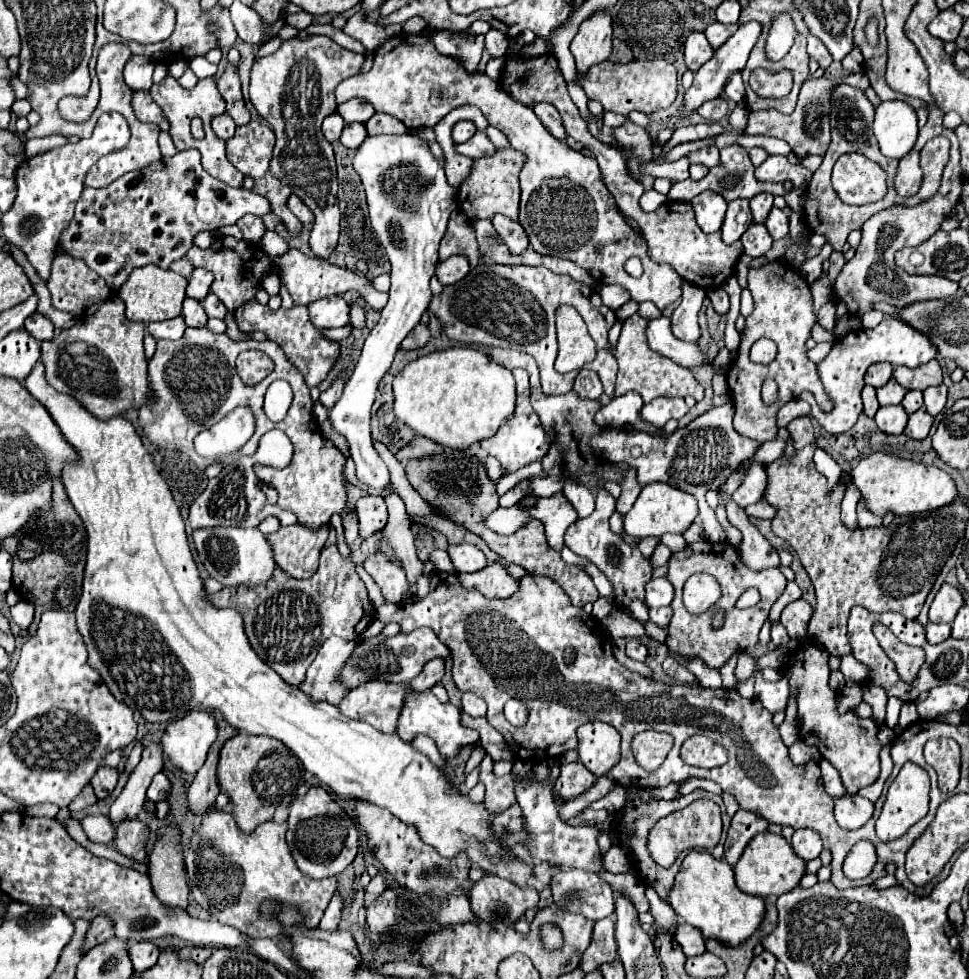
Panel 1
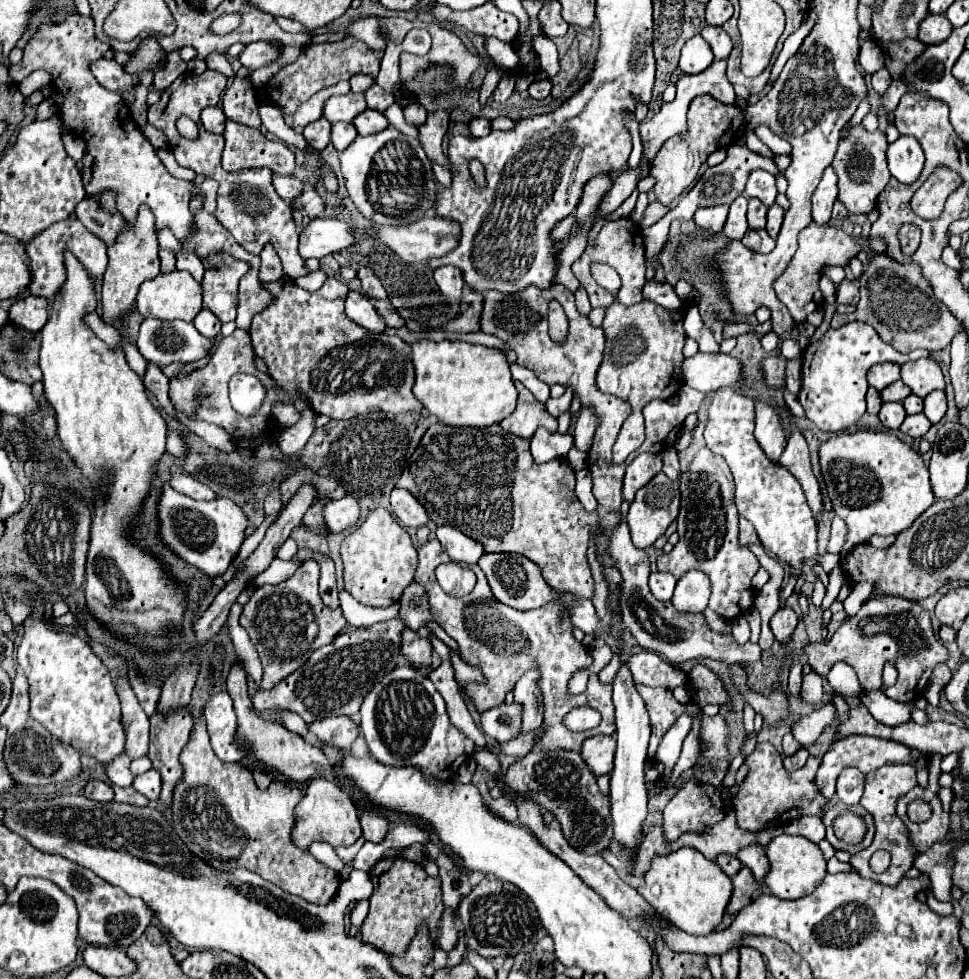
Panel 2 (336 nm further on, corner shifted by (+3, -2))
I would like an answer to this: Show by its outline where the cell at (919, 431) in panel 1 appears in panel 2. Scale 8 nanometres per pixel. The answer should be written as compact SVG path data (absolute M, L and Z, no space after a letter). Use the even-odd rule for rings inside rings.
M916 413L916 415L906 415L904 423L900 425L900 431L910 437L924 437L930 427L932 427L932 423L926 419L926 415Z

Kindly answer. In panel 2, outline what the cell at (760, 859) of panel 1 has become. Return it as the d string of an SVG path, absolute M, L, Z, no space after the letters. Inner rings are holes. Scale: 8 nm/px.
M786 833L774 837L766 845L766 857L768 857L770 869L764 875L762 883L768 887L772 895L786 901L794 901L794 899L802 899L804 895L810 895L826 875L826 859L822 857L822 851L818 849L816 843L804 837L792 837Z

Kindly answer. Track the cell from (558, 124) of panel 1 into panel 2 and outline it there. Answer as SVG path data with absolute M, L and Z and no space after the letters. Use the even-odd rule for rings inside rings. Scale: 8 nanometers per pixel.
M542 79L542 81L534 81L528 87L528 93L532 99L546 99L550 95L550 89L552 89L552 83L548 79Z

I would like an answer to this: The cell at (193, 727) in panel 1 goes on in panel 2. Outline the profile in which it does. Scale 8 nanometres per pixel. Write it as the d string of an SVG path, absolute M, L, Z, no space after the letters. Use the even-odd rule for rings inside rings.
M220 691L206 701L204 721L206 721L212 749L218 759L226 763L244 759L244 747L234 743L236 715L232 709L232 699L226 691Z

